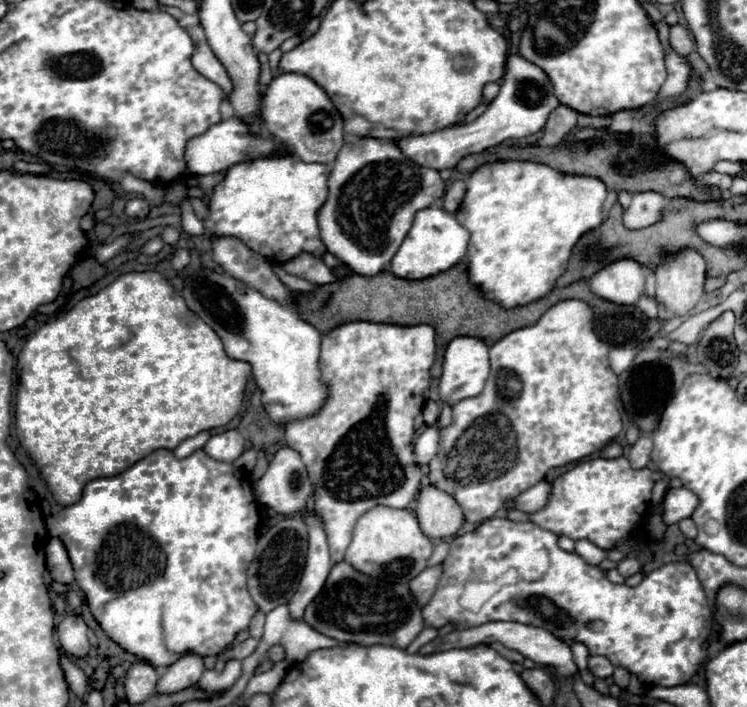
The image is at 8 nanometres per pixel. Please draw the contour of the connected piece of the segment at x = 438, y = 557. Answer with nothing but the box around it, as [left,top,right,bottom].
[427,542,449,566]

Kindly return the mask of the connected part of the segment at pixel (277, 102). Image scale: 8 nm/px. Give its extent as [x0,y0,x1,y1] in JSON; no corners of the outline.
[263,72,343,162]

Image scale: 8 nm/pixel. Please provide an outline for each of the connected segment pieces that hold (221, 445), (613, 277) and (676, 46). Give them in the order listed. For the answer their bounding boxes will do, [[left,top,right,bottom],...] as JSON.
[[203,430,245,462],[589,258,645,304],[671,24,695,56]]

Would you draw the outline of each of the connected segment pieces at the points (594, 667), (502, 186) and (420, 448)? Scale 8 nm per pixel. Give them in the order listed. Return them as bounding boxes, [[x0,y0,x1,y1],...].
[[589,656,615,678],[457,160,607,306],[415,426,439,464]]

